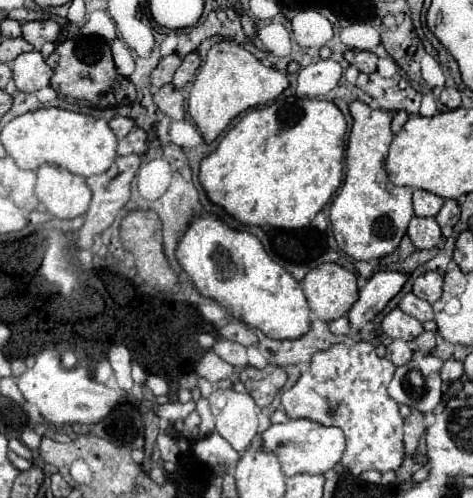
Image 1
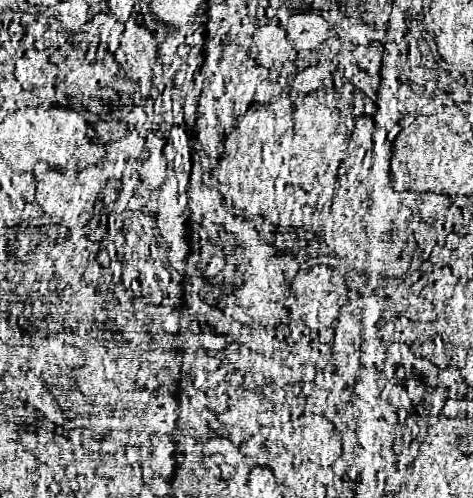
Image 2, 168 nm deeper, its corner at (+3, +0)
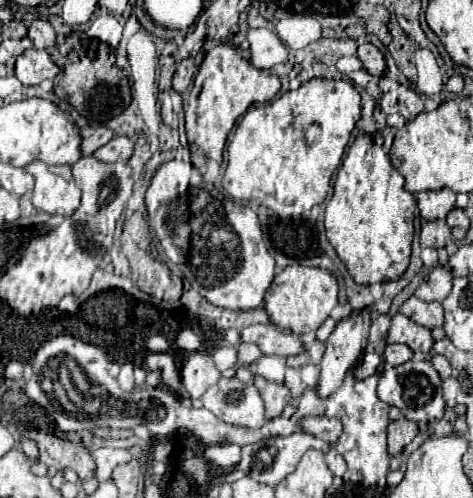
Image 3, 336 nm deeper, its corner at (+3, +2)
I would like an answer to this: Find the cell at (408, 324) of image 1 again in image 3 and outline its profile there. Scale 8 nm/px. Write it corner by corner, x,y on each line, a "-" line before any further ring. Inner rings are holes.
396,314
392,318
392,326
388,330
388,344
394,344
394,342
406,344
414,352
424,352
424,354
428,354
430,348
434,346
430,330
414,324
410,318
406,318
402,314

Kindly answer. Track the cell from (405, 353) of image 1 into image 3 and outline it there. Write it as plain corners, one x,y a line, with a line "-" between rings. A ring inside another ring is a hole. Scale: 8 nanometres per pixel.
390,344
390,346
386,346
386,352
384,352
386,364
400,366
400,364
408,362
410,358
412,358
412,350
406,344

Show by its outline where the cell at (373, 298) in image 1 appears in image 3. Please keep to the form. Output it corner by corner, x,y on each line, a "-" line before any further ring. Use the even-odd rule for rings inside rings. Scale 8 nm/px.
354,310
346,320
336,324
336,330
326,340
326,354
320,364
322,372
316,384
320,398
328,398
342,386
344,376
352,370
368,344
368,330
368,310

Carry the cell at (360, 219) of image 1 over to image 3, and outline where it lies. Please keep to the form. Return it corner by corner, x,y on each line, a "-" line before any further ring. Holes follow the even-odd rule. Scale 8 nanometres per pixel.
358,136
342,162
334,182
332,200
326,206
326,236
356,284
372,286
378,282
398,280
406,272
414,238
414,212
414,196
404,188
404,178
390,164
388,154
382,146
376,146
372,138

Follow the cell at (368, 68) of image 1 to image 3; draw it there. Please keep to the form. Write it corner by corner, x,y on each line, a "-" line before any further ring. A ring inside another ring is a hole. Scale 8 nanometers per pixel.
362,44
362,46
358,46
358,58
362,60
364,68
372,76
382,76
384,74
386,60
384,60
384,54
374,44

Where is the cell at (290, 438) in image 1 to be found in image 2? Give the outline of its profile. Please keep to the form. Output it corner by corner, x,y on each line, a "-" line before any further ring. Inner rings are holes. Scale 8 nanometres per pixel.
300,414
296,418
290,418
284,424
276,426
260,426
256,434
252,434
250,440
240,444
240,450
252,458
254,462
260,462
262,466
268,466
278,480
282,480
292,466
310,460
318,466
330,468
336,460
340,460
342,454
342,436
338,434
334,422
326,416
314,416
314,414

